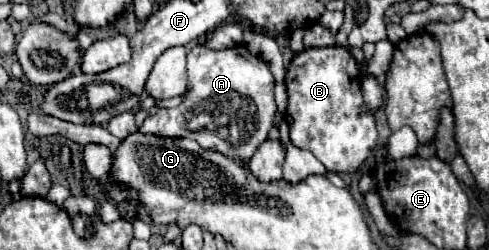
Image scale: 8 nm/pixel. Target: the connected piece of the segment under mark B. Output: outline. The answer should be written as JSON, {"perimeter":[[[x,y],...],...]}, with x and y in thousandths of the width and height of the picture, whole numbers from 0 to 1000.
{"perimeter":[[[669,184],[669,192],[632,192],[632,200],[603,216],[587,272],[583,344],[587,344],[587,384],[591,384],[587,464],[595,472],[591,552],[599,584],[636,608],[673,688],[726,696],[767,600],[775,544],[771,544],[767,464],[751,440],[742,408],[738,288],[718,208],[701,184]]]}

